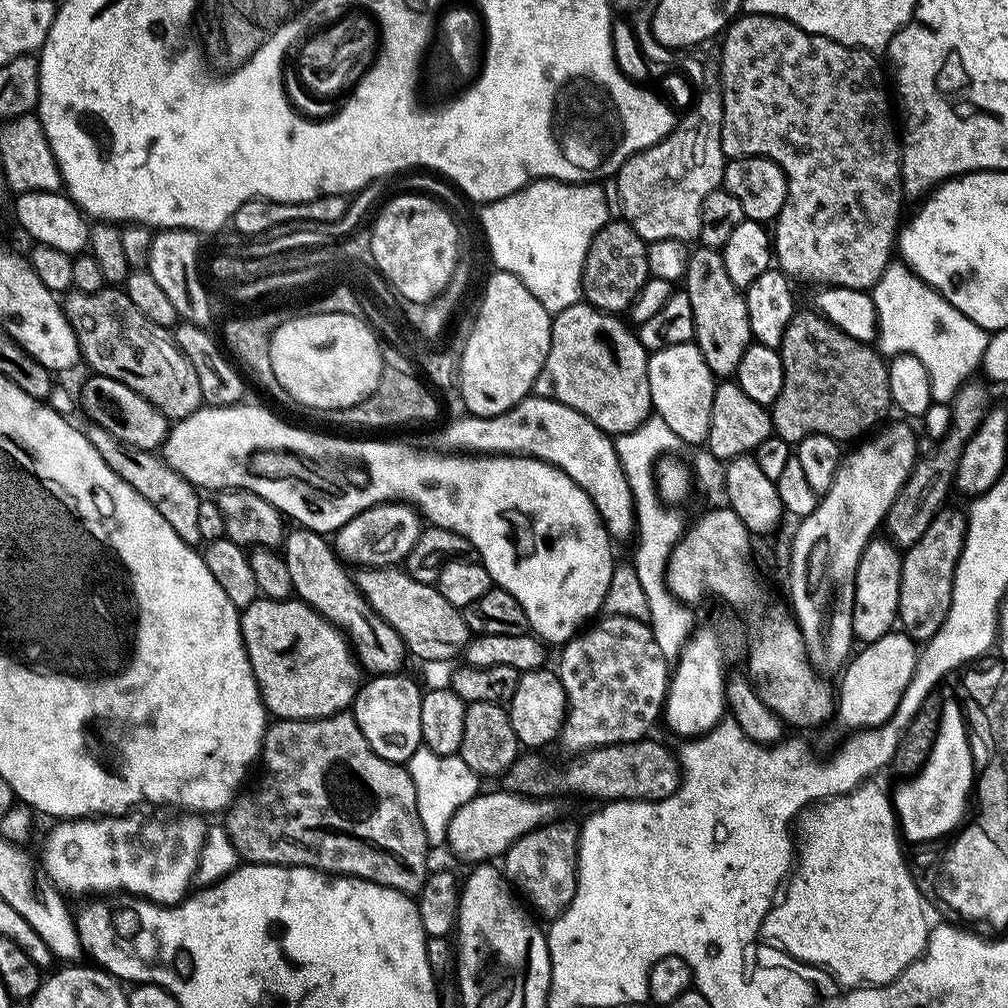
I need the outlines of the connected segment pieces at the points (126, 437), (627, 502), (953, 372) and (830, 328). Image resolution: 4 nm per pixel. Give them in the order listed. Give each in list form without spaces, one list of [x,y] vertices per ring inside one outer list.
[[[89,375],[84,389],[80,392],[80,404],[91,423],[97,424],[132,448],[141,448],[147,452],[159,449],[168,436],[169,420],[160,413],[146,398],[142,398],[130,386],[118,382],[109,376]]]
[[[532,394],[497,416],[464,414],[461,420],[441,430],[440,444],[441,449],[459,450],[464,454],[535,456],[537,460],[561,468],[588,495],[613,541],[631,537],[637,527],[632,491],[620,465],[613,437],[562,402]]]
[[[893,262],[889,264],[887,270],[882,274],[882,278],[870,289],[870,295],[874,306],[876,307],[876,327],[878,329],[878,348],[885,357],[891,358],[901,354],[907,354],[918,358],[922,362],[922,366],[926,366],[928,377],[930,378],[930,390],[932,391],[932,399],[935,403],[947,405],[952,397],[956,395],[961,386],[969,383],[973,379],[972,371],[979,369],[984,363],[984,355],[986,354],[986,346],[988,345],[989,333],[983,328],[978,327],[970,318],[966,318],[966,314],[962,314],[954,306],[950,306],[950,302],[946,302],[946,298],[942,298],[939,292],[934,291],[925,280],[921,280],[907,264],[903,262]]]
[[[797,311],[790,318],[784,331],[778,349],[782,358],[784,381],[778,398],[770,406],[772,427],[775,435],[793,446],[799,444],[802,438],[814,434],[829,436],[837,442],[852,439],[855,441],[869,430],[875,429],[885,419],[883,416],[887,414],[888,408],[893,407],[888,364],[885,357],[871,343],[850,338],[850,334],[846,334],[836,324],[831,324],[819,311],[811,311]]]

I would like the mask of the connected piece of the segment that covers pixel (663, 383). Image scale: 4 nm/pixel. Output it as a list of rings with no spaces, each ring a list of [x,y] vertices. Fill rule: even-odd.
[[[688,341],[651,353],[647,366],[647,381],[650,382],[655,413],[679,436],[681,443],[705,443],[709,434],[716,378],[706,366],[700,348],[694,342]]]

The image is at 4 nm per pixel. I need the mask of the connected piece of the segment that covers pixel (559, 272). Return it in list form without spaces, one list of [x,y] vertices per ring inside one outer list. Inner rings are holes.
[[[541,178],[481,208],[480,224],[499,271],[517,276],[549,314],[581,303],[586,250],[590,250],[594,234],[610,219],[606,194],[599,183]]]

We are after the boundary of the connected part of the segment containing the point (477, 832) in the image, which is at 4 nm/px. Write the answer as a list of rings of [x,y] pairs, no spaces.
[[[507,790],[499,791],[481,791],[473,800],[466,802],[466,806],[462,806],[456,811],[448,827],[448,838],[446,841],[447,847],[452,847],[454,855],[461,856],[464,860],[472,860],[471,862],[488,862],[491,861],[491,856],[496,856],[496,858],[503,857],[515,840],[530,834],[535,828],[553,823],[557,819],[555,799],[518,796],[516,793]]]

